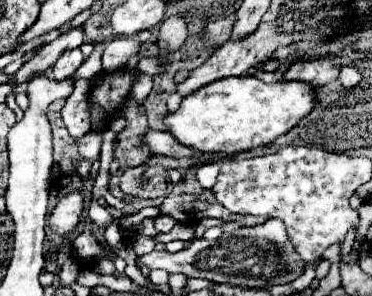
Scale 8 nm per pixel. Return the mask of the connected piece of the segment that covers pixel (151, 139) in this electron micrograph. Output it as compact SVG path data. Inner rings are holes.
M150 130L150 132L144 136L144 142L148 144L148 148L150 148L154 154L160 154L160 156L172 156L172 158L194 158L194 156L196 156L196 152L194 152L192 148L180 146L178 140L176 140L170 132Z

